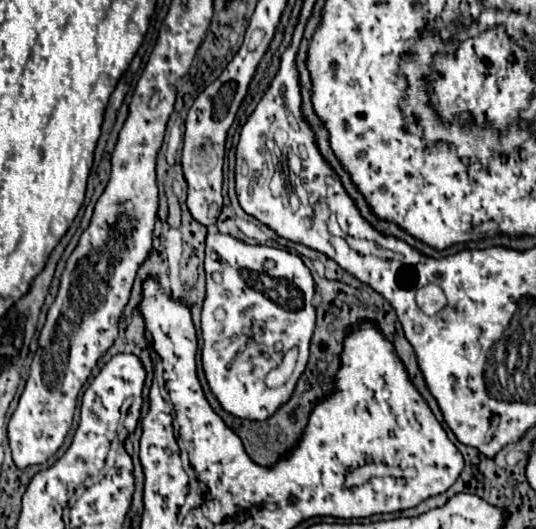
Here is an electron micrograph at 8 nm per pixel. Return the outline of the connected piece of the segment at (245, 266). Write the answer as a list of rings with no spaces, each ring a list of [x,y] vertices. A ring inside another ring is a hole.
[[[220,232],[207,236],[205,272],[207,296],[201,312],[201,355],[209,388],[225,412],[245,420],[267,420],[291,398],[307,366],[309,342],[315,328],[311,272],[303,260],[291,252],[269,246],[249,246]],[[219,308],[225,312],[219,312]],[[247,344],[255,344],[255,354],[267,356],[255,356],[253,360]],[[293,346],[299,348],[293,378],[281,388],[269,390],[263,382],[267,372],[257,366],[265,366],[265,370],[271,368],[271,352],[275,352],[275,364],[279,364],[281,356]]]

